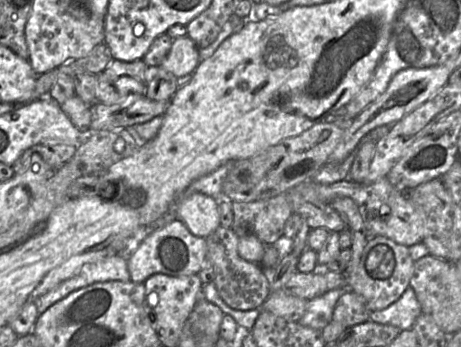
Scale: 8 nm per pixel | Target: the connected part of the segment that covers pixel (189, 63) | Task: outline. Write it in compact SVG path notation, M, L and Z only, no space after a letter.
M187 35L173 39L171 49L160 64L160 68L177 78L193 73L199 64L199 48Z

